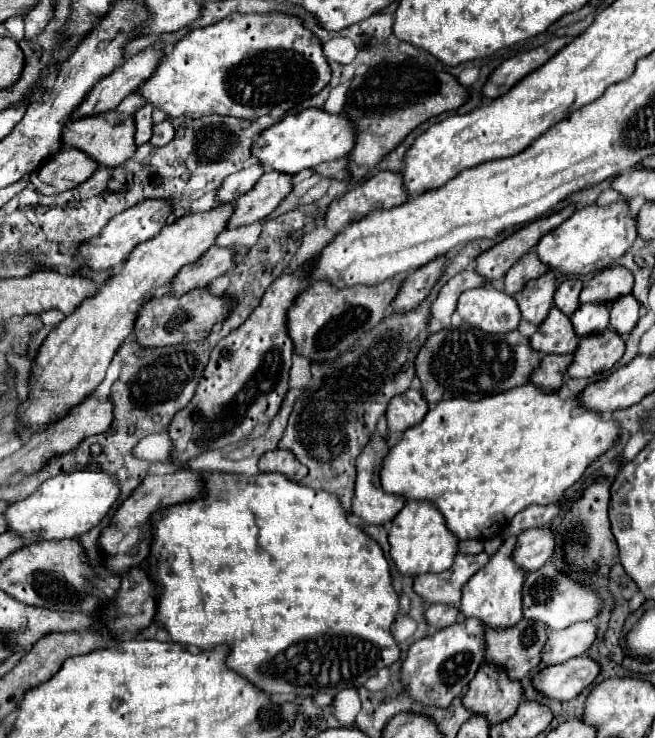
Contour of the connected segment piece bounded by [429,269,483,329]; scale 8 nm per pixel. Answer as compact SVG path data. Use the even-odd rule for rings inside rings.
M467 269L467 271L461 271L459 275L451 277L439 291L437 299L431 303L431 309L429 309L429 317L431 321L437 321L445 327L449 327L449 319L455 311L455 305L457 305L457 297L467 291L467 289L475 289L475 287L481 287L483 285L483 279L473 271L473 269Z

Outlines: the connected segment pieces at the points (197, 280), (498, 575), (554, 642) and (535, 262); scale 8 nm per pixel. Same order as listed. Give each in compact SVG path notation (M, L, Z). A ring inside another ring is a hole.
M213 245L209 251L195 261L193 265L185 265L169 283L169 293L179 297L185 295L187 291L205 287L211 279L227 273L233 267L235 261L235 251L231 247L219 247Z
M507 537L501 549L489 559L489 563L477 571L465 585L463 585L463 597L459 603L459 613L469 619L479 619L487 629L507 629L517 625L521 615L521 583L525 581L525 571L517 569L517 565L511 561L511 551L515 547L515 537Z
M591 621L575 623L561 631L551 631L541 651L541 661L545 665L559 665L565 663L567 659L583 655L595 641L595 633L597 629Z
M529 251L507 271L503 291L513 297L517 291L521 291L525 287L527 281L541 277L541 273L545 273L545 271L547 271L547 267L537 259L537 253Z

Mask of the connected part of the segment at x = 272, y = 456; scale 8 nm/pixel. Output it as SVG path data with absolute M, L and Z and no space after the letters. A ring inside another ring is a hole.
M275 449L265 453L259 459L259 471L263 473L283 473L285 477L293 481L301 481L307 475L307 467L297 461L297 457L291 451Z

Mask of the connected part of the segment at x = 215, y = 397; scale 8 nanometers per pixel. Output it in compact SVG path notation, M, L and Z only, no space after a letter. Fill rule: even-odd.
M301 267L293 275L277 277L249 319L215 345L191 403L177 411L169 423L167 433L173 441L173 465L183 467L205 451L237 443L257 423L275 417L287 393L293 355L293 343L285 335L285 307L297 297L301 281Z

